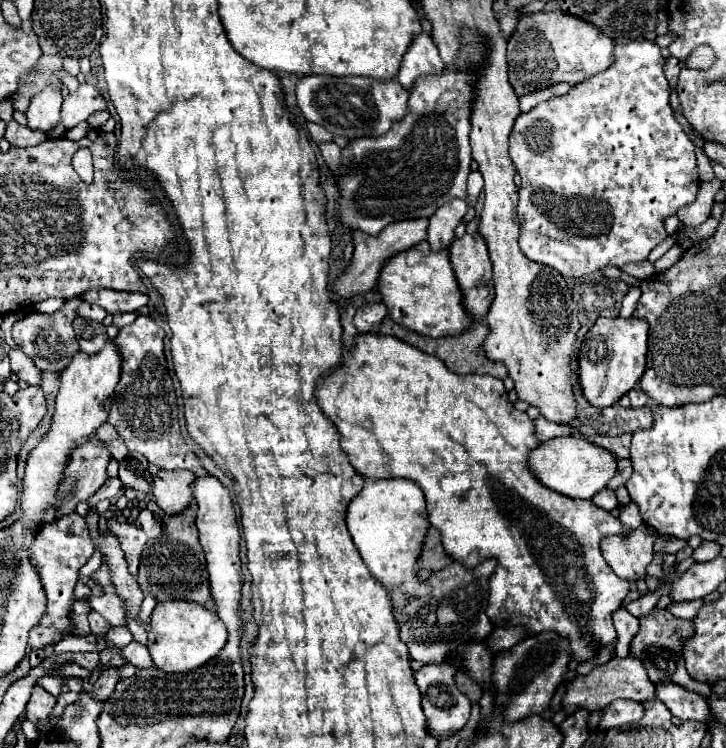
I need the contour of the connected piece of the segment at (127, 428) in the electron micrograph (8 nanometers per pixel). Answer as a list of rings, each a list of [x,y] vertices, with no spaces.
[[[138,316],[134,324],[120,330],[114,342],[116,346],[120,346],[124,362],[122,376],[114,392],[114,404],[108,416],[108,424],[116,428],[130,452],[140,452],[150,464],[168,470],[186,468],[192,470],[196,476],[204,476],[206,470],[202,468],[198,456],[188,450],[180,434],[176,392],[164,356],[164,336],[166,332],[150,316]]]

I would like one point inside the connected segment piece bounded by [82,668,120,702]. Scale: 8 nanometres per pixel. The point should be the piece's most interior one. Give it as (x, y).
(100, 690)

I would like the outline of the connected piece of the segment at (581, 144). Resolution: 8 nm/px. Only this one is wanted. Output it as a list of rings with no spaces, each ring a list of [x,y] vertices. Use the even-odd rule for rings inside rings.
[[[640,40],[630,44],[620,44],[614,48],[614,62],[608,70],[594,74],[592,78],[586,78],[580,82],[580,86],[574,86],[568,96],[562,98],[550,98],[548,102],[538,104],[530,112],[524,112],[516,118],[516,124],[510,132],[510,158],[522,178],[520,186],[520,202],[518,202],[518,218],[520,218],[520,248],[522,254],[538,264],[546,264],[560,272],[564,278],[582,278],[592,272],[600,272],[604,266],[616,266],[622,268],[630,262],[642,262],[648,258],[654,246],[658,246],[668,234],[664,230],[664,218],[674,216],[678,208],[692,204],[698,194],[698,170],[696,170],[696,154],[694,144],[686,136],[684,128],[676,122],[674,110],[668,104],[670,98],[670,86],[664,78],[664,56],[660,54],[660,48],[654,42]]]

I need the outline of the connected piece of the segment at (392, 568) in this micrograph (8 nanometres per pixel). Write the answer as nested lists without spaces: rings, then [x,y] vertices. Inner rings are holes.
[[[368,480],[348,504],[346,524],[360,556],[378,582],[402,588],[406,598],[428,594],[428,586],[424,586],[416,574],[416,558],[420,556],[420,546],[430,524],[426,518],[424,494],[412,480]]]

